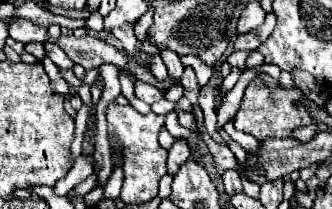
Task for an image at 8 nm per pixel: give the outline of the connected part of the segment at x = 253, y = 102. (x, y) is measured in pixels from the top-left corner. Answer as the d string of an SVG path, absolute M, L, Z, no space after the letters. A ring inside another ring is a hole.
M259 80L251 82L247 88L245 88L245 96L241 100L241 108L239 112L235 114L235 128L241 130L241 132L247 132L251 136L255 136L257 140L265 140L265 138L271 138L271 136L277 136L277 138L287 138L291 136L291 132L299 126L307 126L311 124L311 116L307 114L307 110L303 106L299 106L299 102L303 100L303 94L299 90L275 90L273 94L267 90L267 86ZM279 94L287 94L287 98L279 98Z

